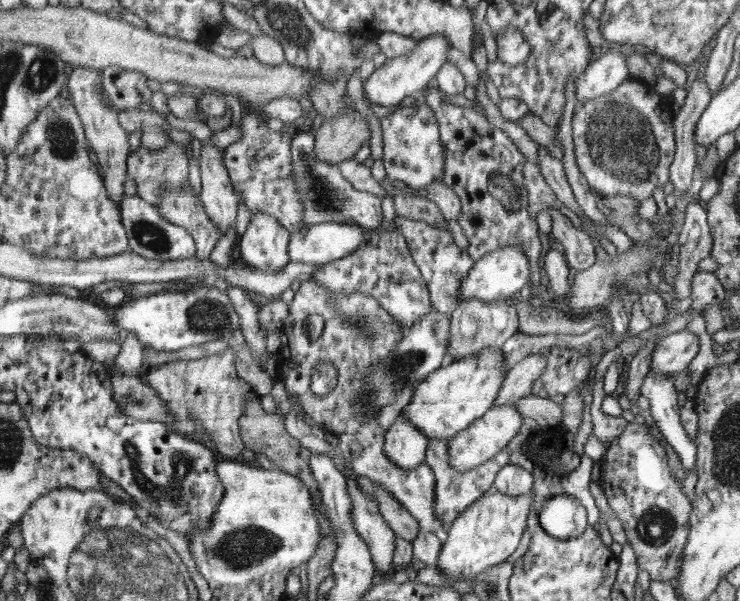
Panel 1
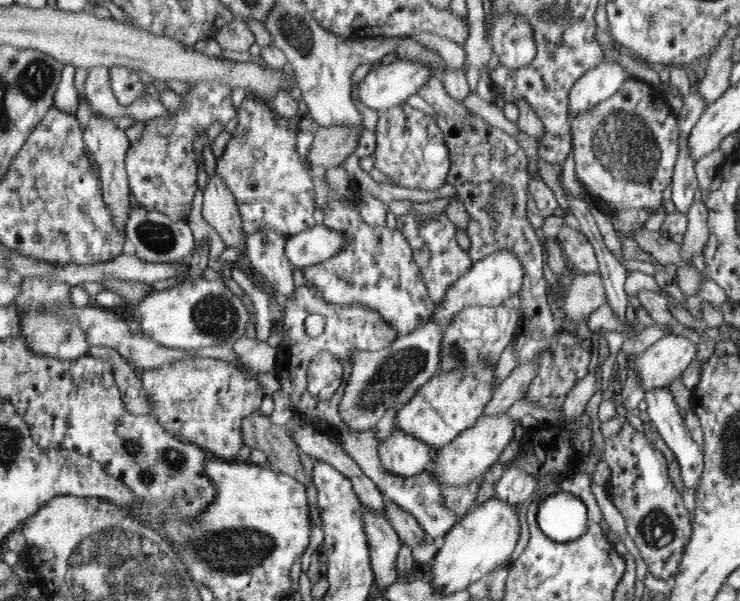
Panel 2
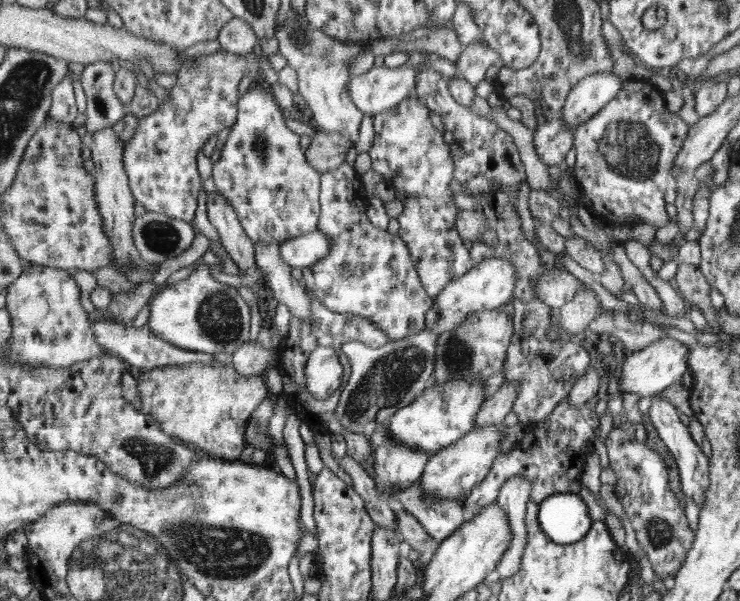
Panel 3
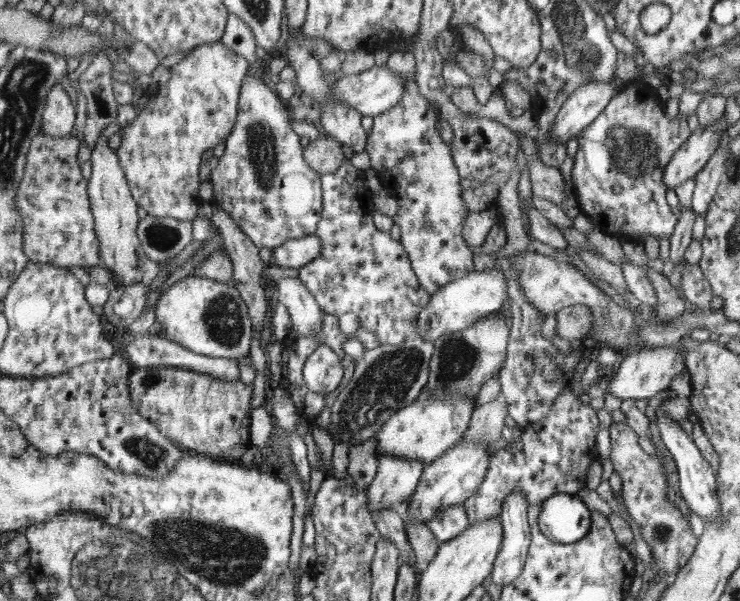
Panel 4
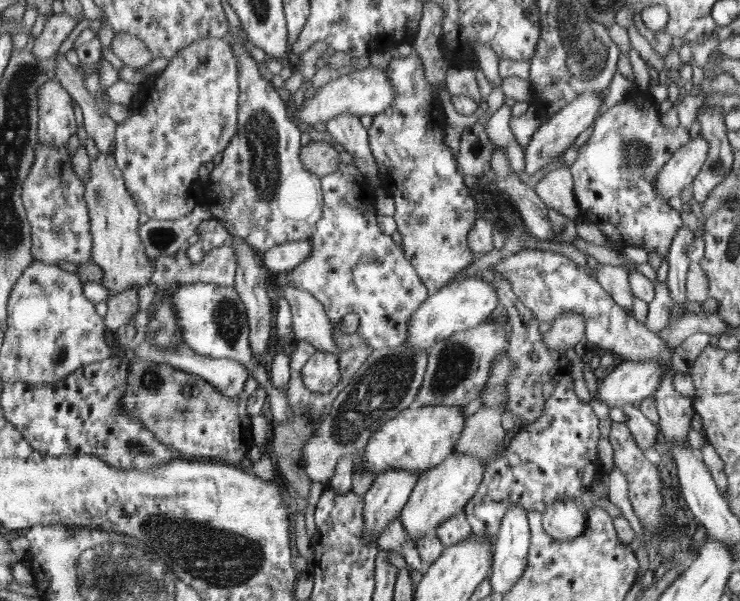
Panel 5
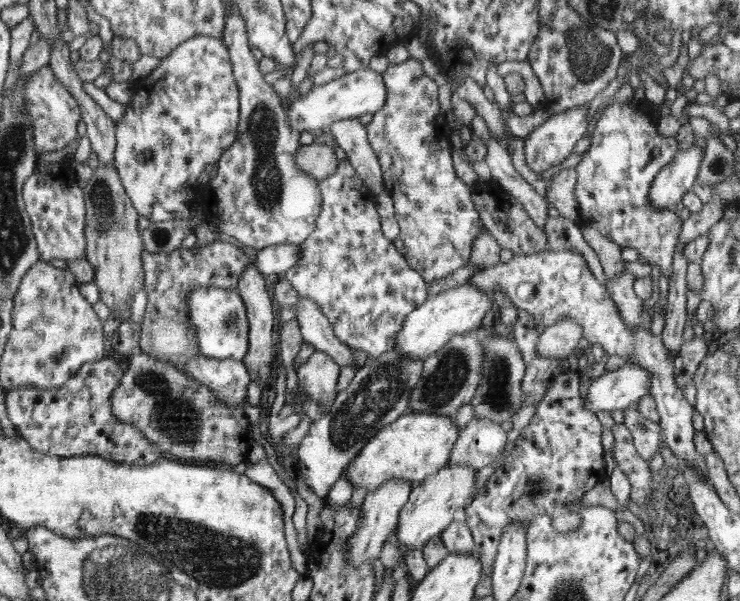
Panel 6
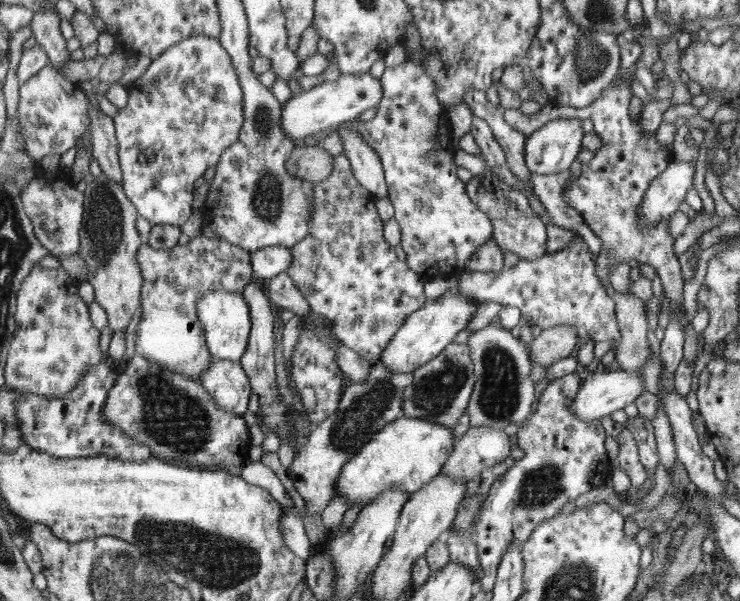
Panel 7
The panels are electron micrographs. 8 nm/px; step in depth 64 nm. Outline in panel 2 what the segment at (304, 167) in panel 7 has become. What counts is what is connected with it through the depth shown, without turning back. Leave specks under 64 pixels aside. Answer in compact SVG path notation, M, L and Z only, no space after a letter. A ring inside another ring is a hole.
M322 126L313 135L308 162L317 168L329 170L340 167L353 154L362 135L360 126Z

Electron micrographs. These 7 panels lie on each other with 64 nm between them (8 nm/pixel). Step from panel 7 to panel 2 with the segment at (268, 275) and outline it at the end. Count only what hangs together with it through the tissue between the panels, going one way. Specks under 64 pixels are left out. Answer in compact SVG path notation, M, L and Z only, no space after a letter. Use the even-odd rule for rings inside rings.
M318 222L309 231L286 238L284 252L295 268L304 270L312 265L324 262L338 255L338 251L349 246L350 236L334 228L326 228Z

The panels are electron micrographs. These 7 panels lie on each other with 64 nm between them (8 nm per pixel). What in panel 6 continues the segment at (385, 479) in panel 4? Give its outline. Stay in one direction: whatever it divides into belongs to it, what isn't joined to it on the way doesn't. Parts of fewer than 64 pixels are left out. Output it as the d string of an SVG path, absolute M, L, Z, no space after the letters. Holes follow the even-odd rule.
M386 480L374 492L368 492L360 507L360 519L356 525L356 533L348 537L348 547L345 554L347 560L358 569L362 564L372 565L380 558L382 547L390 534L397 528L402 507L409 502L412 486L408 480Z

